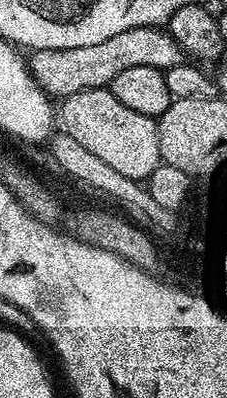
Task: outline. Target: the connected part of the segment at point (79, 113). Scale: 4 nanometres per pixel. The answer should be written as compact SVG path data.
M86 89L82 93L63 96L61 103L64 104L58 107L58 123L64 126L61 127L63 134L74 137L74 141L90 149L94 157L102 157L102 161L122 173L122 177L144 181L160 166L157 120L150 115L134 113L134 109L126 109L111 89Z

